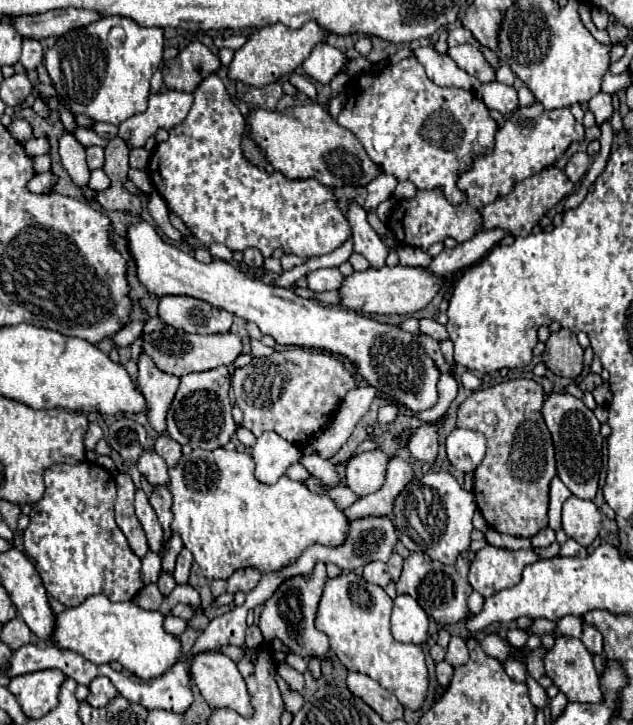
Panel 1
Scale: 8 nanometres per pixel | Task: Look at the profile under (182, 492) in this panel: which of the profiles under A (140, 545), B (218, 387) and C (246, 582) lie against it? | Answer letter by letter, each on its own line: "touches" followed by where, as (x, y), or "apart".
A: apart
B: touches (209, 450)
C: touches (243, 567)

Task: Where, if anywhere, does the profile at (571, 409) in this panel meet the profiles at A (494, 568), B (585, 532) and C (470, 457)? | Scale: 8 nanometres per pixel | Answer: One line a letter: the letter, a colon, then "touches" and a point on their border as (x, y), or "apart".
A: apart
B: touches (582, 497)
C: apart

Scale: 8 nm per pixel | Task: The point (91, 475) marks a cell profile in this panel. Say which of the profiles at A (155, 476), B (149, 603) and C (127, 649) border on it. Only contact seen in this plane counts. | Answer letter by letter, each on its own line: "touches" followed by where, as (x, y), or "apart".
A: apart
B: touches (139, 592)
C: touches (103, 595)

